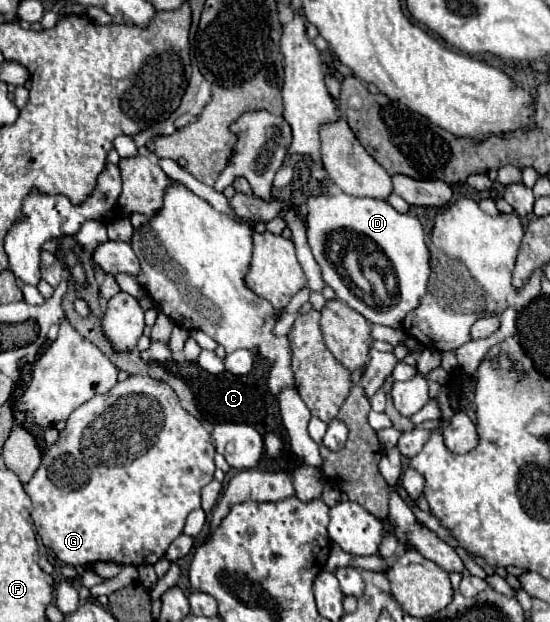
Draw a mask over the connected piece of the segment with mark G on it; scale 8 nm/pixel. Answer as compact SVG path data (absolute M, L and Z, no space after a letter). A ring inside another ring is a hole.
M129 375L125 381L119 381L111 391L107 391L103 395L95 395L91 401L77 407L71 413L71 417L67 419L67 427L59 433L57 443L53 443L45 451L41 467L37 469L37 473L25 485L25 491L29 493L31 501L33 501L33 511L31 511L33 525L39 533L43 545L47 549L51 549L67 565L77 567L77 565L97 563L97 561L113 561L117 565L137 565L137 567L139 565L155 565L165 555L171 541L183 533L187 515L193 509L201 507L201 489L209 481L213 481L215 447L211 443L211 435L209 435L207 427L181 407L173 389L163 389L163 383L155 381L155 379L151 379L151 383L145 383L145 381L149 381L149 379L143 377L143 375Z

